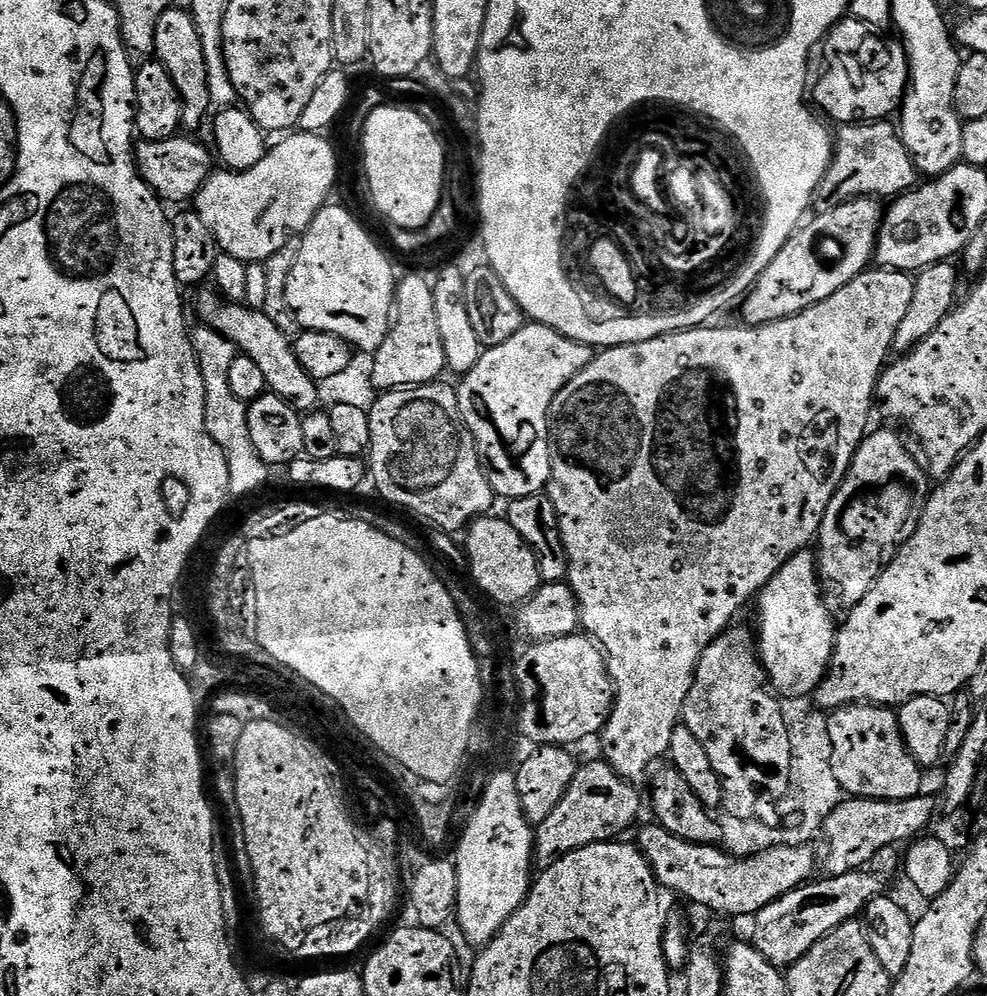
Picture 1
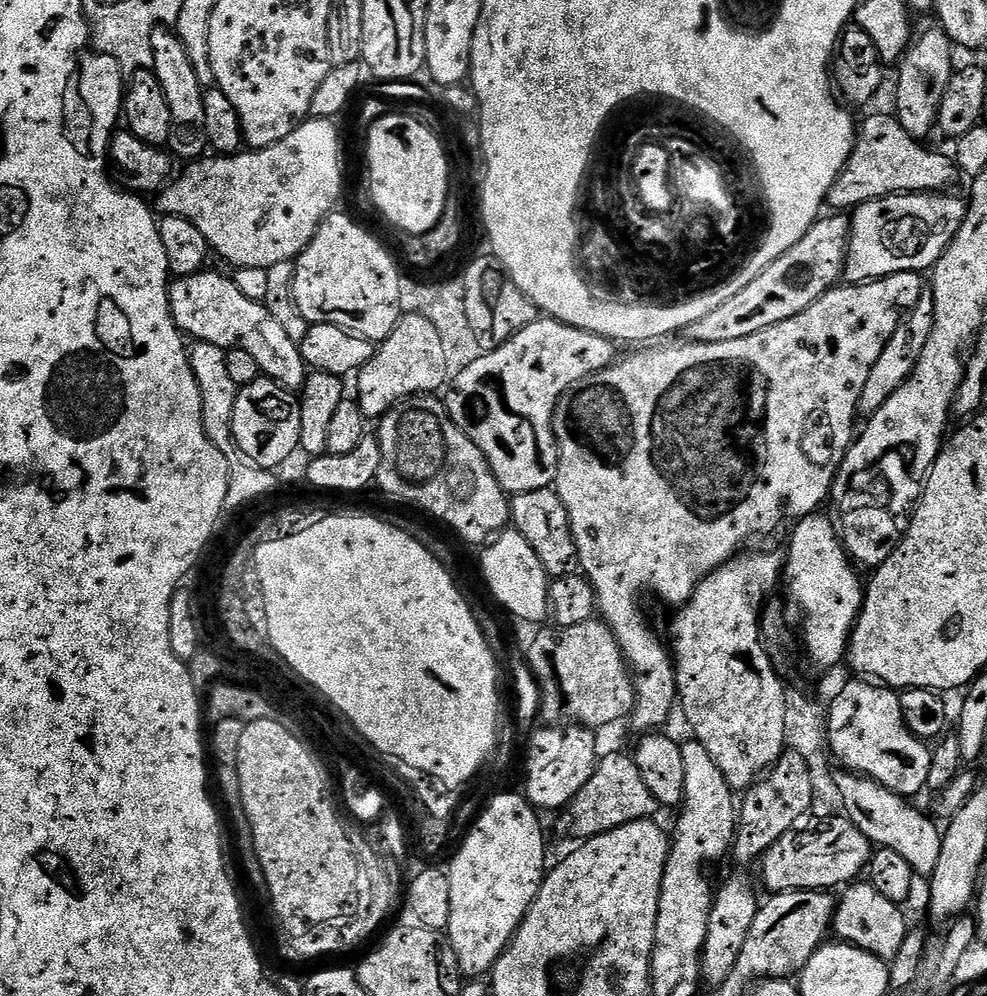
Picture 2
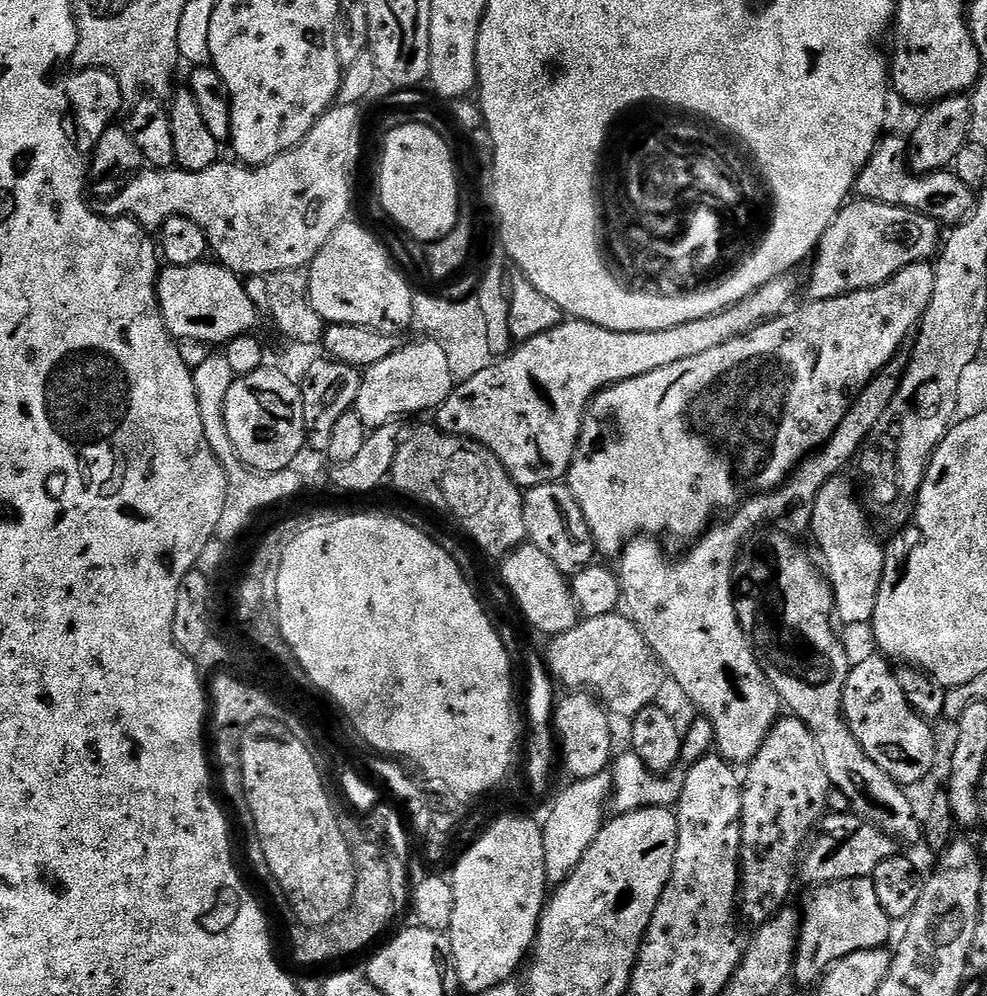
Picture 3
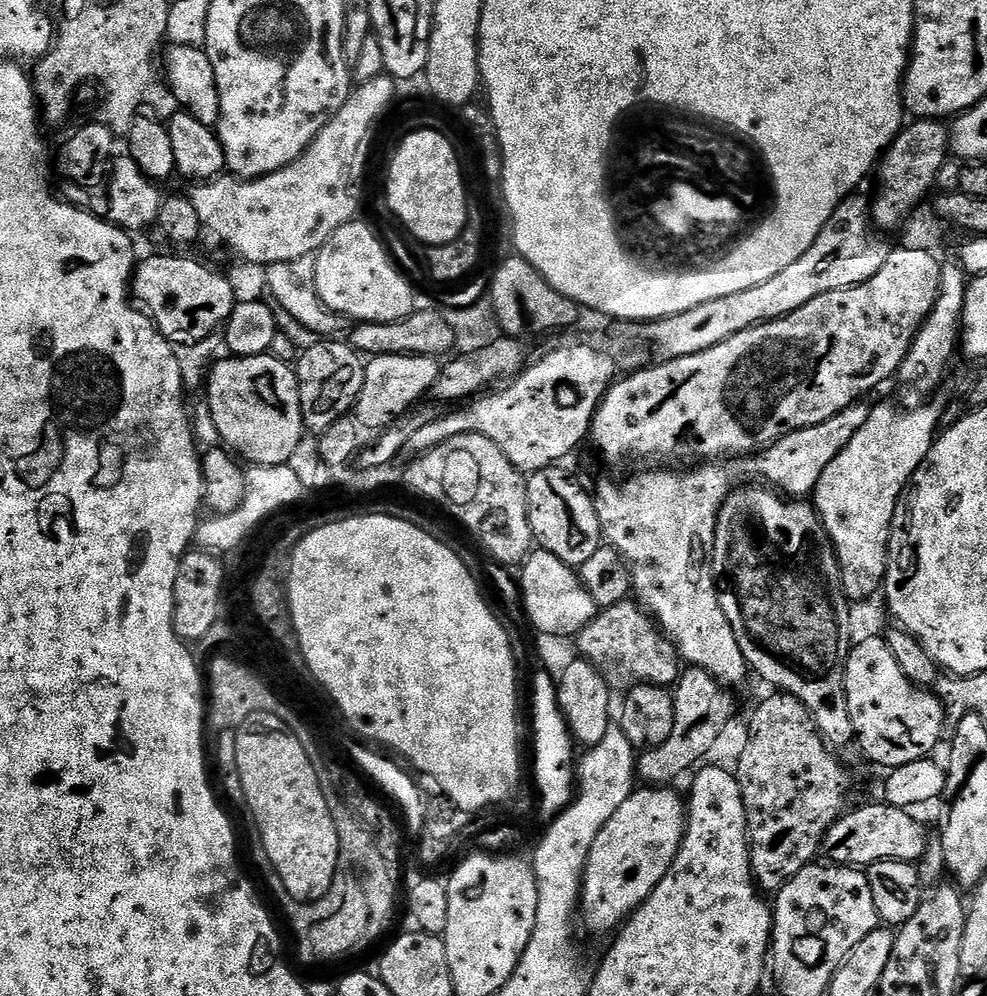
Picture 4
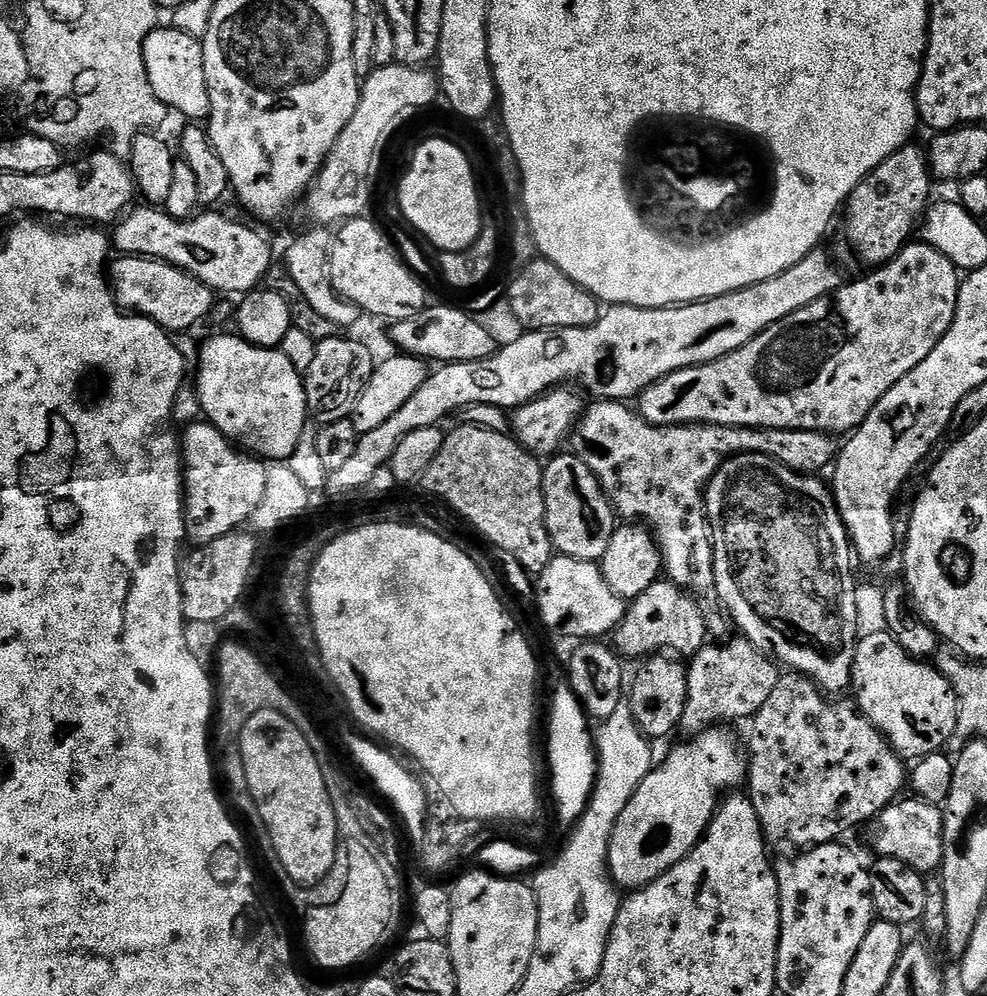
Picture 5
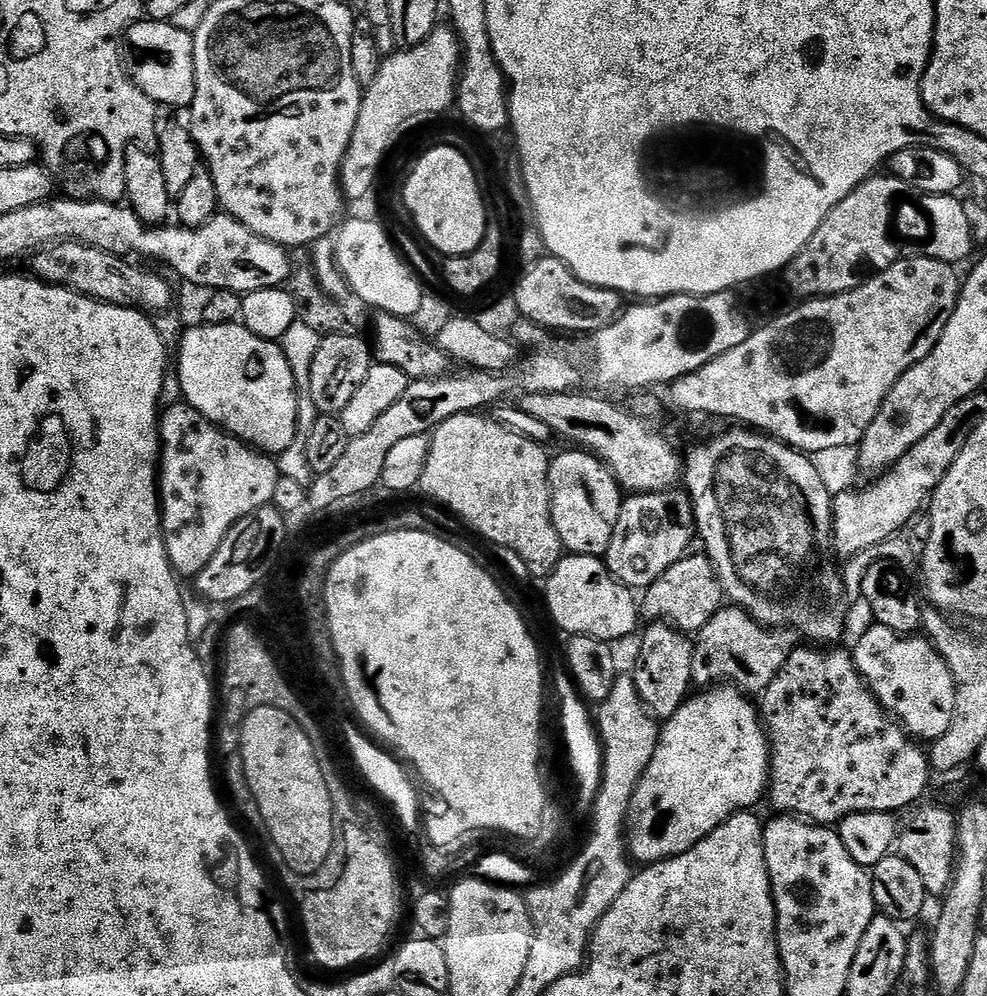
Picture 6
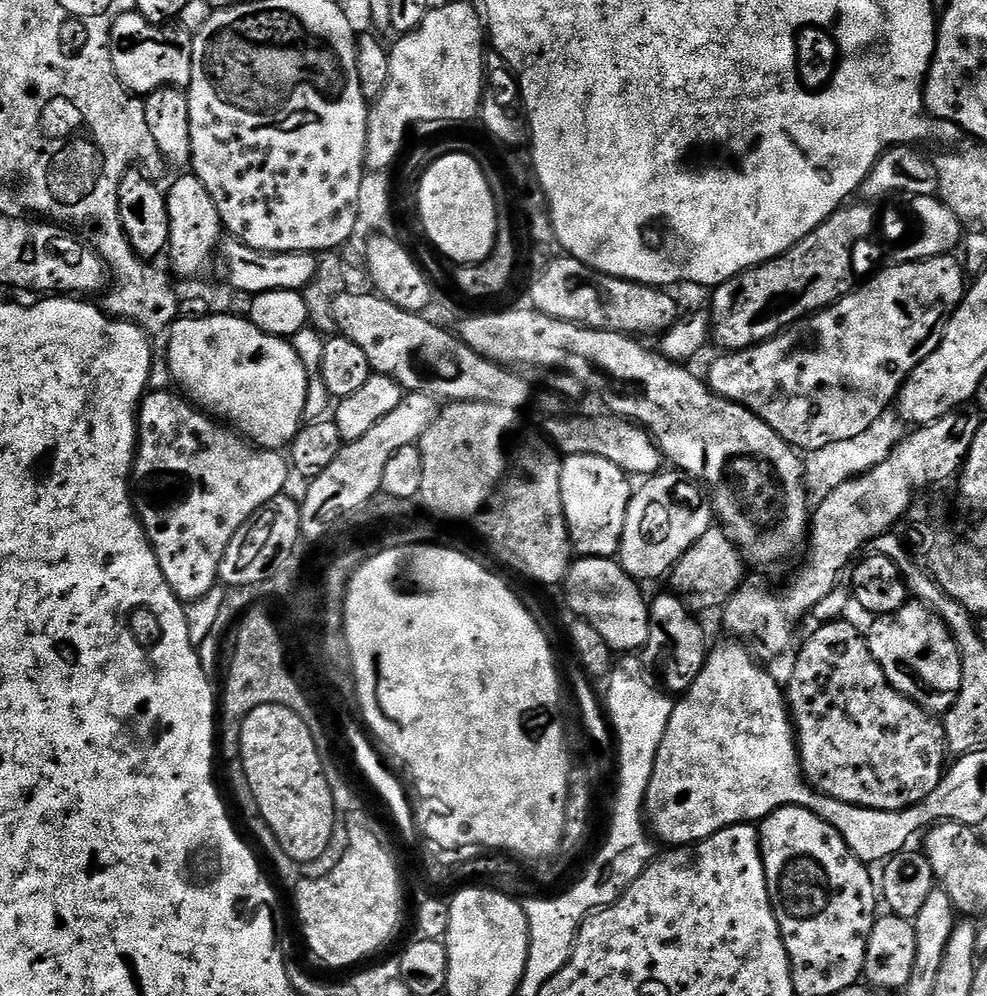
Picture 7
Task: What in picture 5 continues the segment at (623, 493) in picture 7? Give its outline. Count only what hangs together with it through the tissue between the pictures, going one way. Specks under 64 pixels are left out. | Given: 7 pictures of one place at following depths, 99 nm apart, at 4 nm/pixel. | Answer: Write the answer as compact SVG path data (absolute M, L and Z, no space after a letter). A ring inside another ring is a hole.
M553 455L542 468L544 526L559 555L599 562L614 531L614 510L590 468L577 456L560 455Z

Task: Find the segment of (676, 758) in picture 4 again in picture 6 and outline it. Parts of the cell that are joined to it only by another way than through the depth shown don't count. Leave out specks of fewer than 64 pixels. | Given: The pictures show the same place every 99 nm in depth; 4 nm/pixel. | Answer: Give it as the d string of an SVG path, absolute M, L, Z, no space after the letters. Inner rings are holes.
M724 606L702 626L695 637L693 685L707 690L713 686L731 686L745 694L763 694L774 678L786 666L790 654L798 647L797 633L777 630L757 622L739 606Z

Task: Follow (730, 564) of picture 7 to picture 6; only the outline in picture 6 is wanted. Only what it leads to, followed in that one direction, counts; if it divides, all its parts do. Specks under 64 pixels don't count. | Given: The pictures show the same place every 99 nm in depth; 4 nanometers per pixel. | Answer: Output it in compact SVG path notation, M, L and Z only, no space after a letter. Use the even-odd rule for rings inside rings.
M685 555L678 561L658 582L654 582L642 592L642 612L649 621L671 624L679 632L685 634L698 634L710 618L719 612L725 603L724 587L720 584L720 575L716 573L716 567L707 555Z

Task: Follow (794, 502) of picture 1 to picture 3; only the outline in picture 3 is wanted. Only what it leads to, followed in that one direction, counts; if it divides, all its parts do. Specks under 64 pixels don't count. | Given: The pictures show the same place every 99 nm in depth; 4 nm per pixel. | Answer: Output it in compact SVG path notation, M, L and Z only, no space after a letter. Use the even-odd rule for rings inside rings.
M928 262L910 264L898 270L884 284L877 288L867 288L857 292L847 292L844 296L829 300L812 300L799 308L793 307L764 324L750 329L744 336L739 336L698 354L694 358L686 358L682 362L674 362L674 366L662 366L662 370L654 370L650 374L642 374L638 378L624 380L621 384L611 384L602 388L591 400L584 412L584 421L580 427L580 437L574 450L574 458L568 467L566 483L574 494L578 506L582 506L582 514L586 518L586 526L590 526L592 540L596 544L597 553L601 557L619 557L624 545L634 536L647 534L653 538L673 536L676 540L695 541L709 527L715 512L723 508L732 510L745 499L747 488L756 490L772 490L785 483L786 477L793 471L794 462L819 449L822 438L831 436L840 424L856 395L867 386L888 365L892 357L901 351L904 338L913 333L920 319L926 314L926 306L930 306L930 294L934 294L934 267Z

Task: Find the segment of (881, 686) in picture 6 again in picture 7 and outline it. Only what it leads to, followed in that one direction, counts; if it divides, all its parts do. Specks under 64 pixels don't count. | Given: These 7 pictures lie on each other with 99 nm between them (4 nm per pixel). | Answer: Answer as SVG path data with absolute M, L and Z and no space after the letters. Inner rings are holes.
M919 602L903 604L896 612L875 617L866 639L870 654L874 654L894 690L930 713L951 710L964 681L964 658L951 630L932 609Z

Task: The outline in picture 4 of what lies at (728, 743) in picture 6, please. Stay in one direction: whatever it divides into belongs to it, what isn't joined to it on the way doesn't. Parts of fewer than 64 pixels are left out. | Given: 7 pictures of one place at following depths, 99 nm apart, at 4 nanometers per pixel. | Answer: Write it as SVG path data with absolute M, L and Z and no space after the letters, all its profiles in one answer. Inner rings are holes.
M644 786L633 791L614 818L602 826L594 846L590 846L584 867L584 883L580 893L579 911L582 924L596 936L615 933L650 898L662 878L676 861L680 843L684 841L686 804L668 786Z

